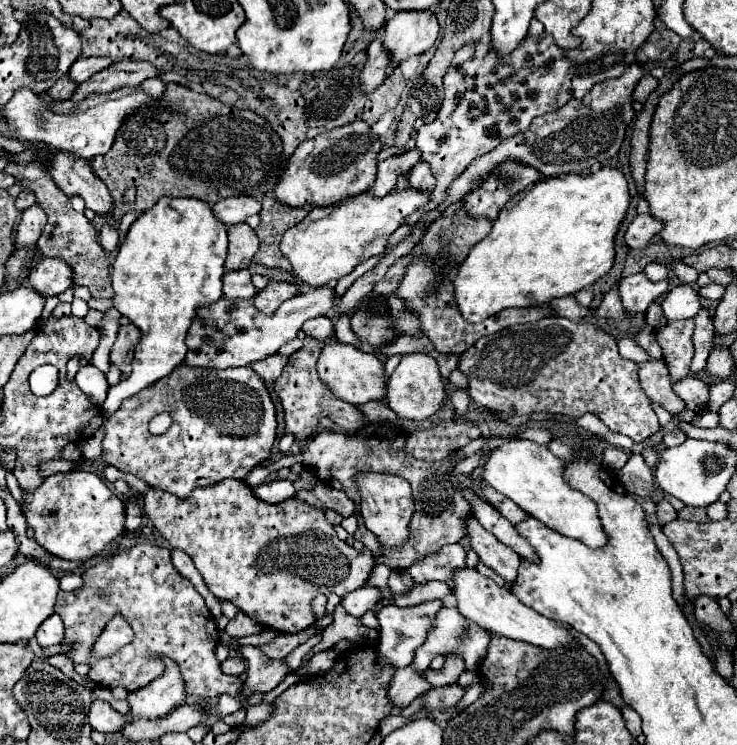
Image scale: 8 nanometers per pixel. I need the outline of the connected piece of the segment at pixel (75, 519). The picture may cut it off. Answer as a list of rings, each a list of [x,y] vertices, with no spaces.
[[[89,471],[57,473],[45,479],[35,493],[23,493],[25,517],[35,531],[35,541],[61,559],[83,561],[103,551],[125,529],[125,505],[103,483],[101,477]]]

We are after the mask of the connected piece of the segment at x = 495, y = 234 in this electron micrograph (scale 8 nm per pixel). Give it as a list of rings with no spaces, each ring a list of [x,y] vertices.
[[[603,167],[593,175],[569,173],[563,179],[543,179],[521,197],[511,199],[493,221],[491,233],[469,251],[467,259],[459,265],[455,285],[455,303],[469,323],[499,313],[507,307],[533,307],[549,303],[557,297],[575,295],[583,287],[601,279],[613,265],[615,249],[613,239],[629,207],[629,187],[619,169]]]

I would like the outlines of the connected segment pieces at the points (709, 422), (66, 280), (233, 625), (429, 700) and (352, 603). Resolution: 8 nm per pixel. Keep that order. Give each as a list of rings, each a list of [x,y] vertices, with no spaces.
[[[701,411],[701,413],[697,413],[697,415],[691,419],[691,423],[693,423],[693,425],[703,427],[703,429],[717,427],[717,421],[719,421],[717,413],[709,413],[709,411]]]
[[[43,257],[37,265],[33,265],[27,277],[27,285],[31,289],[37,289],[37,293],[43,297],[59,295],[71,287],[71,267],[61,259]]]
[[[237,613],[235,619],[231,619],[225,627],[225,633],[233,635],[233,637],[245,637],[245,635],[253,635],[253,633],[261,633],[263,627],[257,625],[253,619],[249,619],[245,613]]]
[[[447,685],[447,687],[435,687],[429,689],[425,697],[425,707],[431,711],[431,719],[437,723],[443,723],[455,715],[455,705],[463,697],[465,689],[459,685]]]
[[[361,587],[353,593],[347,593],[343,599],[341,599],[341,605],[345,607],[345,611],[353,617],[361,617],[365,611],[369,611],[379,599],[383,599],[383,595],[379,593],[379,589],[375,587]]]

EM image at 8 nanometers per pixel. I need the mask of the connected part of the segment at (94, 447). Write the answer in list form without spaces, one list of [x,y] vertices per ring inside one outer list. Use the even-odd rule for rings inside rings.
[[[101,427],[95,435],[91,435],[89,439],[87,439],[87,443],[83,443],[81,445],[81,451],[83,451],[83,457],[85,459],[97,459],[99,455],[101,455],[101,441],[103,441],[103,435],[105,433],[105,427]]]

